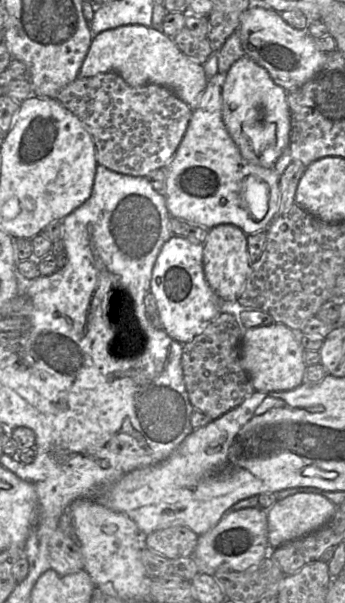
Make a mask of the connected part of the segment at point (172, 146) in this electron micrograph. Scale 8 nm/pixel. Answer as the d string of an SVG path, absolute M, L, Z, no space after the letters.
M115 72L100 73L93 77L78 76L61 89L56 100L78 117L90 133L98 164L130 176L146 176L153 170L165 169L183 139L193 112L169 88L157 84L132 87Z

